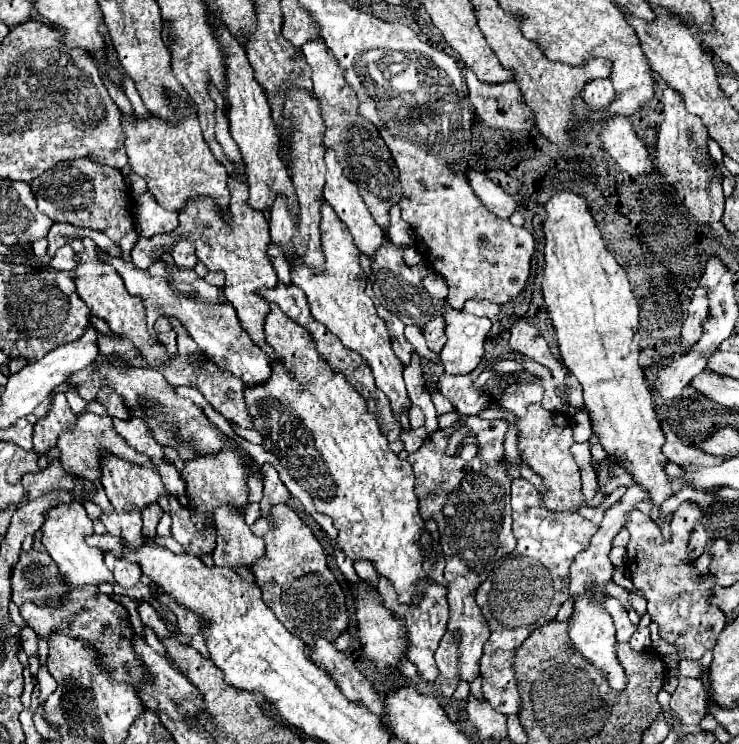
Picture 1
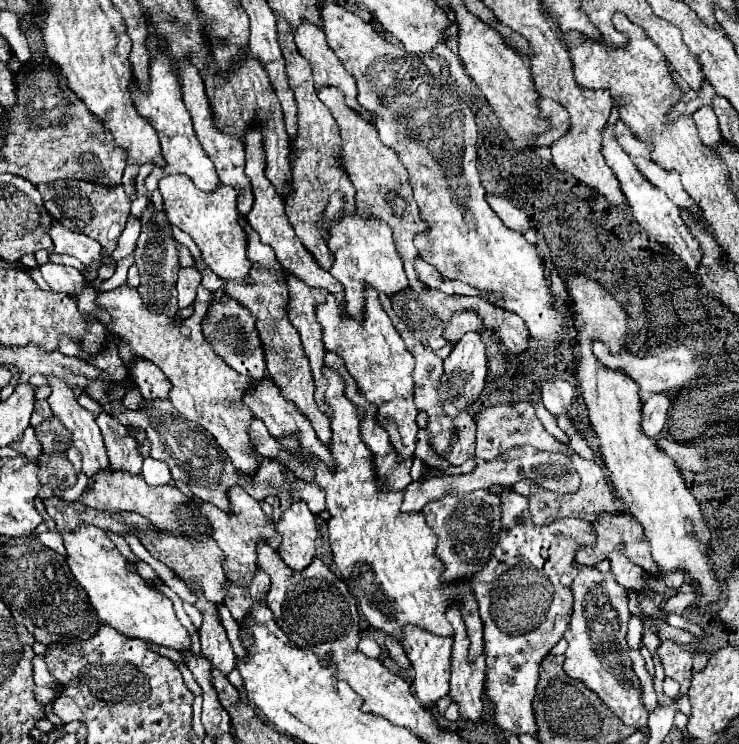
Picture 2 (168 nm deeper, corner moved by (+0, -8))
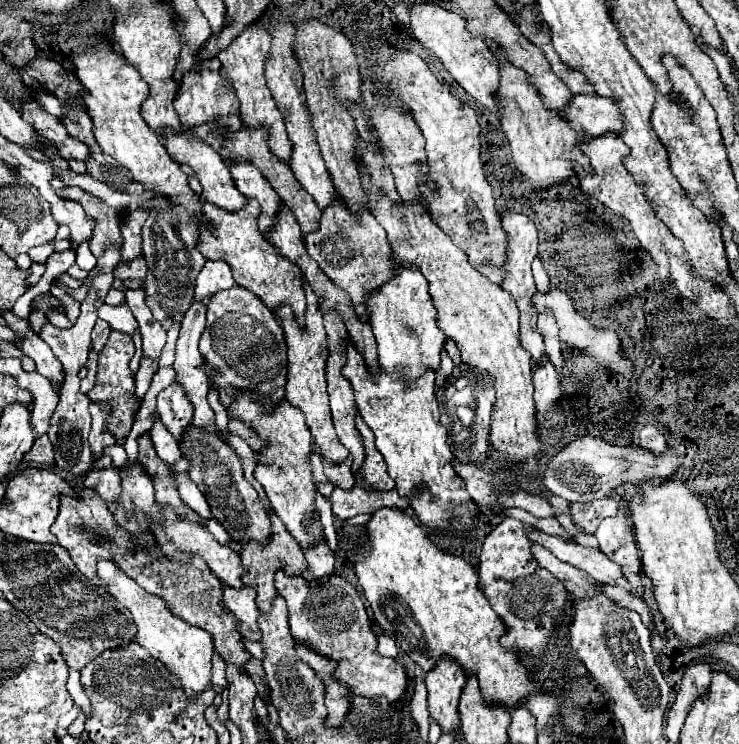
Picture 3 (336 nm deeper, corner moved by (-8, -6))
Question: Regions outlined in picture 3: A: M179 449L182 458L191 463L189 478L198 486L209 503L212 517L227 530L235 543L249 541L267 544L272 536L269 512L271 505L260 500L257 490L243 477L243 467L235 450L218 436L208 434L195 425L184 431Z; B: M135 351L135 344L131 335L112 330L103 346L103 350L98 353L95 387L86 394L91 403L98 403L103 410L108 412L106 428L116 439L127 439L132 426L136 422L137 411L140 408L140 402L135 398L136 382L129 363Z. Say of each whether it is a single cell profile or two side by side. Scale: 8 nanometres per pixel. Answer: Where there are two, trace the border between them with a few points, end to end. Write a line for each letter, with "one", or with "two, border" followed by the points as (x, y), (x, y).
A: one
B: one

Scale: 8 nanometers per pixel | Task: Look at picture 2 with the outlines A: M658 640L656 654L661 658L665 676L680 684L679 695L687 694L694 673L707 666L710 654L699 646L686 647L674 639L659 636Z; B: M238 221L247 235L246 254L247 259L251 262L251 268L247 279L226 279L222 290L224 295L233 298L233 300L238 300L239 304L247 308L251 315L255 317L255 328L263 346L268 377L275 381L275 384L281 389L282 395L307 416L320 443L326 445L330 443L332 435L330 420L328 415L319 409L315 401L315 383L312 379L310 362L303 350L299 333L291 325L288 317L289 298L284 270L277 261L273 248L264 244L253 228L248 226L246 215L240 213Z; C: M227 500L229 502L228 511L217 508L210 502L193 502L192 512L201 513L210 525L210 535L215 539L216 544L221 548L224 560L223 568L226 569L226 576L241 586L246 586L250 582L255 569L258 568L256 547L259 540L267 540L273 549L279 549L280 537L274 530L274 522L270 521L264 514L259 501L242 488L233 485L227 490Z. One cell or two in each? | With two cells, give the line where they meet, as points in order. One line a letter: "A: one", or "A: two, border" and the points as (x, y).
A: one
B: one
C: one

